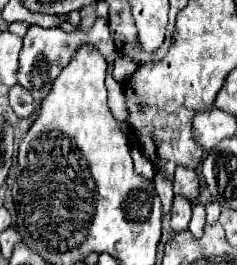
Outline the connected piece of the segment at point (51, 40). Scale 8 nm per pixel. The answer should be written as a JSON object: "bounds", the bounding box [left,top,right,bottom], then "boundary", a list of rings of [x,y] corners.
{"bounds":[19,20,115,102],"boundary":[[[97,20],[95,28],[87,34],[87,32],[65,32],[61,28],[41,28],[41,26],[29,26],[25,38],[23,38],[23,50],[19,56],[19,84],[31,92],[31,96],[35,98],[35,102],[41,102],[45,98],[45,94],[51,90],[51,84],[55,82],[55,78],[59,76],[59,72],[69,64],[69,60],[73,58],[73,54],[79,50],[79,46],[83,46],[85,42],[91,42],[93,46],[103,46],[105,44],[105,58],[109,62],[115,60],[115,44],[109,36],[109,26],[107,20]]]}

